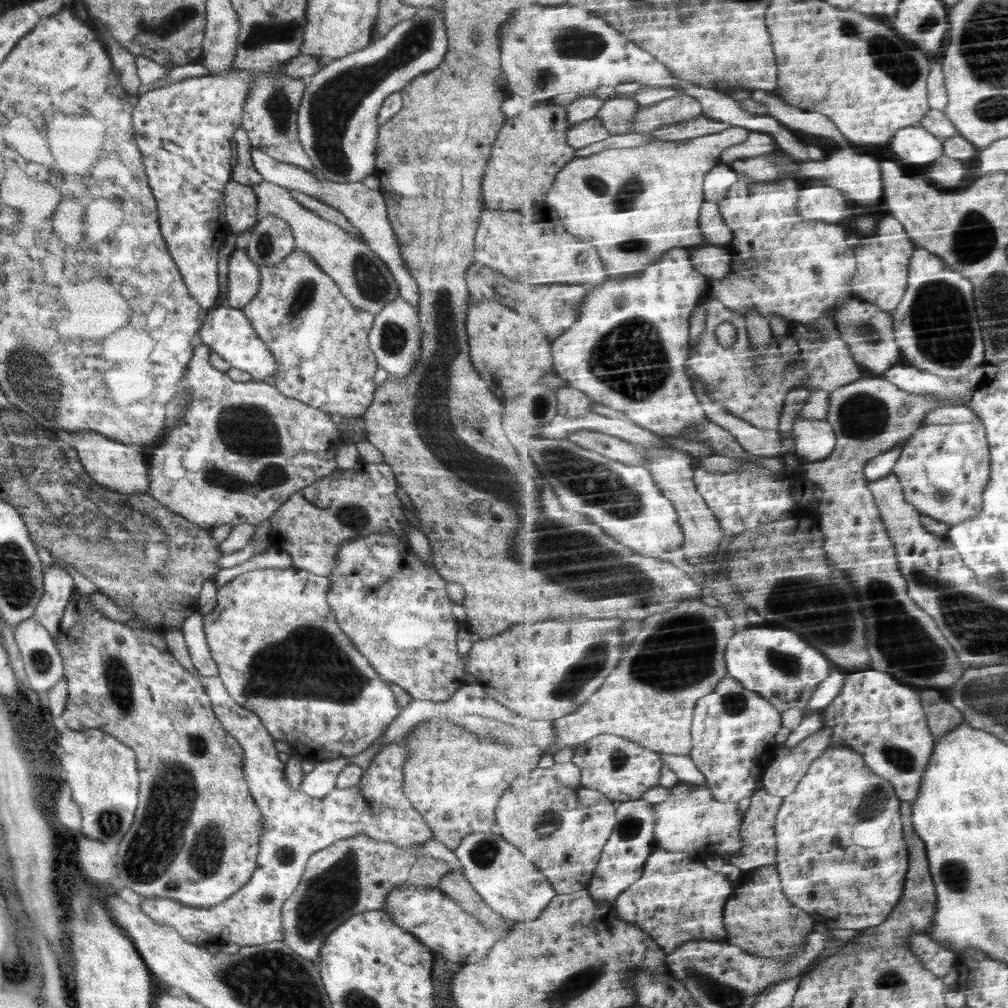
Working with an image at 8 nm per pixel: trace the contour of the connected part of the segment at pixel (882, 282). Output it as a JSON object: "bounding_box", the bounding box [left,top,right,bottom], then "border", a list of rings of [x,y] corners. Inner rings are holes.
{"bounding_box":[852,214,915,312],"border":[[[888,214],[876,228],[876,234],[863,236],[863,242],[855,247],[859,260],[859,272],[852,281],[852,294],[863,301],[878,304],[884,312],[893,312],[903,302],[907,294],[913,259],[915,258],[915,242],[908,234],[907,228],[898,217]]]}

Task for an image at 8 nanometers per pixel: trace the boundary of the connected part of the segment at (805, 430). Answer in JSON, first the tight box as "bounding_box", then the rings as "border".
{"bounding_box":[793,414,839,464],"border":[[[798,414],[793,432],[795,453],[805,464],[827,459],[839,446],[839,437],[828,420],[808,420]]]}

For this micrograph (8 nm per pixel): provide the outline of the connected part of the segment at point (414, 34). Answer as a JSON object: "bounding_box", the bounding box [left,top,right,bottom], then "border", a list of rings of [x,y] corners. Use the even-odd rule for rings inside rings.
{"bounding_box":[297,7,448,184],"border":[[[417,7],[410,19],[396,23],[382,37],[376,36],[367,47],[340,58],[325,60],[319,71],[310,77],[298,105],[297,134],[316,176],[340,184],[360,182],[377,170],[375,148],[377,146],[377,117],[383,100],[393,92],[401,91],[420,75],[440,66],[446,51],[448,37],[445,14],[436,7]]]}

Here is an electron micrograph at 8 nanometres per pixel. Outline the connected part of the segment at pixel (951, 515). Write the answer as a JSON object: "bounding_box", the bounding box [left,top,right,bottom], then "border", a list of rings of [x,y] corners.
{"bounding_box":[894,422,992,526],"border":[[[965,422],[960,424],[926,425],[904,444],[902,456],[894,469],[904,483],[907,499],[916,507],[936,519],[949,522],[952,526],[972,519],[984,509],[984,491],[992,482],[992,448],[985,424]]]}

